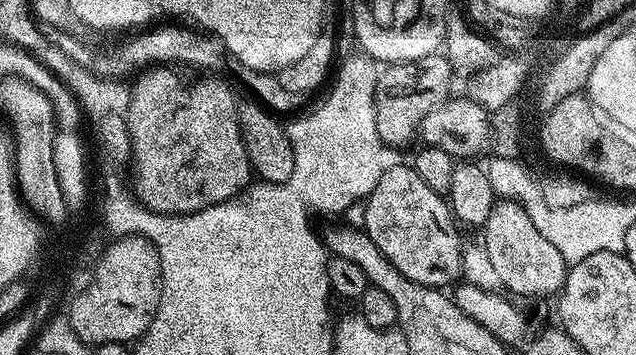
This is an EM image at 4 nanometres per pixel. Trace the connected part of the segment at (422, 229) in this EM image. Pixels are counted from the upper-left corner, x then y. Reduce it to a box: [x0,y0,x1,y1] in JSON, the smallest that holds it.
[364,164,461,288]

